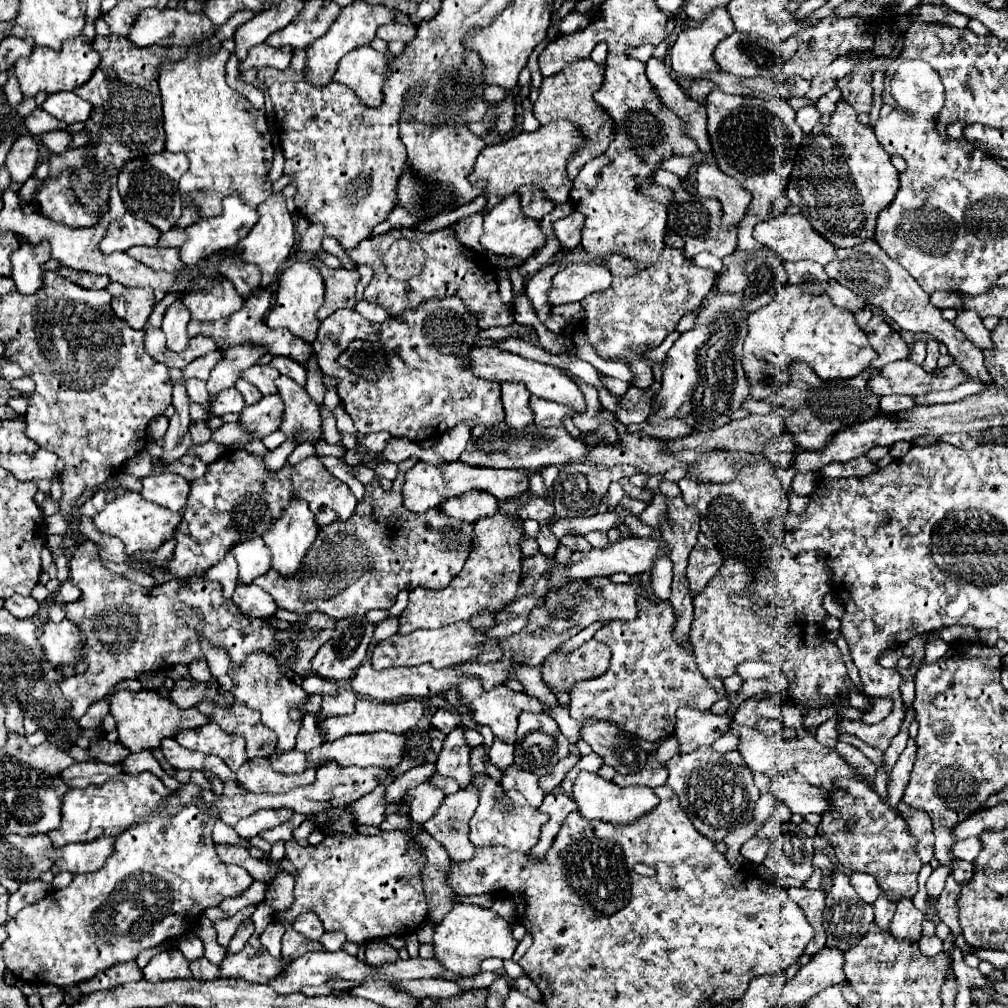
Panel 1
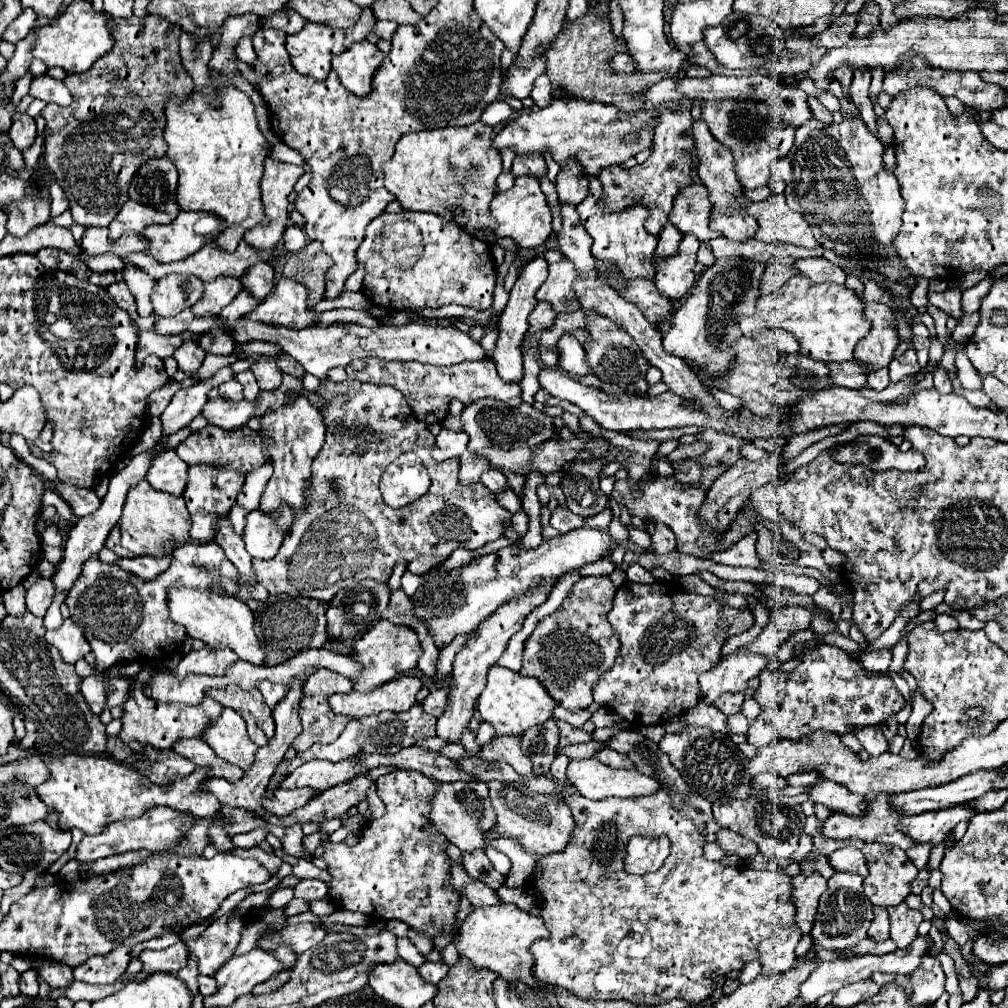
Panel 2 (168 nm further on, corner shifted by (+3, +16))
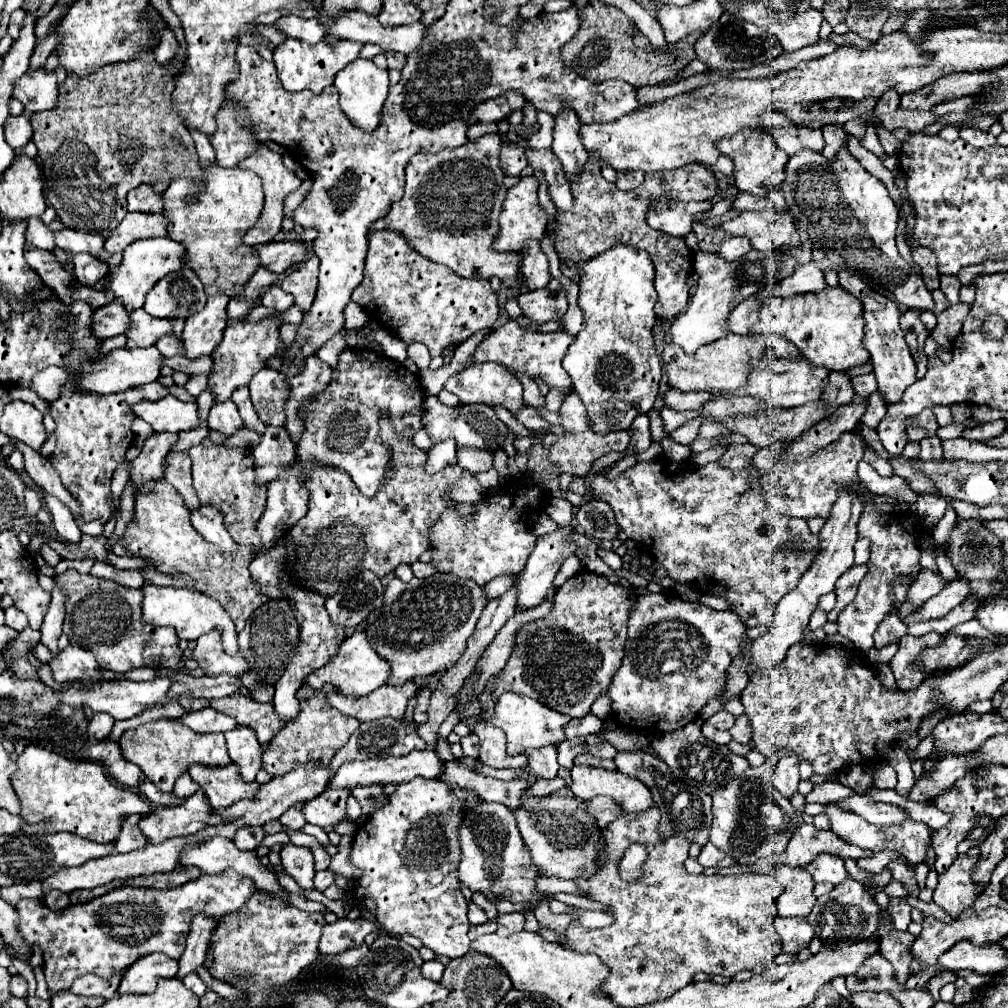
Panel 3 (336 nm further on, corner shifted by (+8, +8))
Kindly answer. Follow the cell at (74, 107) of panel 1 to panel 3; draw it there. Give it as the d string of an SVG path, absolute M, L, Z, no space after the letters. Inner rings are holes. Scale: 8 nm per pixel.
M42 66L38 70L28 70L20 80L16 80L12 98L18 98L30 112L50 110L58 100L56 74L46 72Z

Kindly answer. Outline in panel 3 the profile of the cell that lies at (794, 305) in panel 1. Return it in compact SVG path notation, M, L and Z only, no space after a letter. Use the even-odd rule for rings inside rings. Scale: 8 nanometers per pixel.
M826 286L818 294L796 294L792 298L772 296L760 306L760 320L752 326L752 334L778 334L790 340L812 364L828 370L848 370L870 360L870 352L862 344L862 302L840 286Z

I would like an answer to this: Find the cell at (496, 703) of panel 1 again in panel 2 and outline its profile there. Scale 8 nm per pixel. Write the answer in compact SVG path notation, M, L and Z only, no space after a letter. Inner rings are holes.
M501 666L489 668L487 674L487 684L485 690L479 696L477 702L477 712L481 720L491 722L493 728L503 736L503 734L513 734L521 736L527 728L531 726L541 726L547 718L551 718L551 710L555 706L555 700L549 696L545 686L535 680L535 678L525 678L517 672L511 672Z

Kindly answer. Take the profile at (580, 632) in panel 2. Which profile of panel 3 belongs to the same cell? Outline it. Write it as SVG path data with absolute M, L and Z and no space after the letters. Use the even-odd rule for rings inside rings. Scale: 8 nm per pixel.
M578 572L554 594L554 606L544 618L524 624L516 632L512 656L496 676L492 700L504 692L530 696L540 704L580 718L590 712L594 700L608 692L624 656L628 618L636 604L636 592L608 582L594 572Z

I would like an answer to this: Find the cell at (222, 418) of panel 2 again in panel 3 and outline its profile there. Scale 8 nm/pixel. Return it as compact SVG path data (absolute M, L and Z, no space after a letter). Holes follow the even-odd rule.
M172 394L156 402L142 400L132 406L132 414L146 420L156 432L182 432L198 426L198 406L182 402Z

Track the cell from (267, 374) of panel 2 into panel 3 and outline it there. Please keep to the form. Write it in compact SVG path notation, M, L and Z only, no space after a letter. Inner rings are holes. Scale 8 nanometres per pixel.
M264 368L252 378L248 388L250 388L252 404L254 404L260 420L264 424L284 426L286 424L284 404L290 396L290 386L284 380L284 376L278 374L276 370Z

